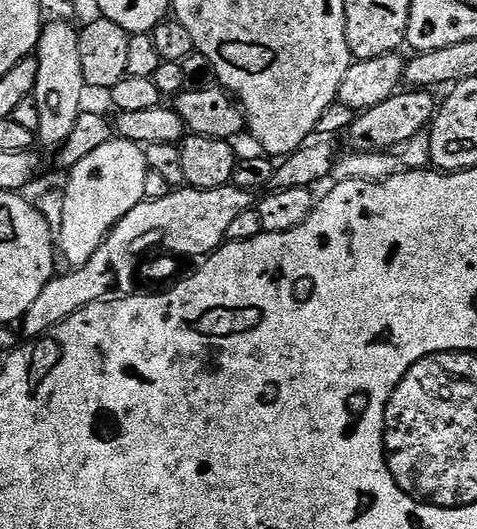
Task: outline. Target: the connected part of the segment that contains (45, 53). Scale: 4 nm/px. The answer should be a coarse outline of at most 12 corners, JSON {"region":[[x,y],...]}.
{"region":[[47,21],[36,51],[39,143],[61,147],[88,87],[78,30]]}

